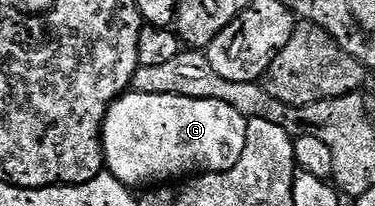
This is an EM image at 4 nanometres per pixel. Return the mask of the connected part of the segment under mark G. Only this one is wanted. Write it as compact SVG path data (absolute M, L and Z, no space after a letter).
M130 90L114 101L114 105L108 110L102 131L104 164L109 175L117 176L131 189L139 190L138 188L145 189L147 186L162 186L175 178L232 170L232 166L240 162L240 154L244 154L246 149L248 118L228 102L184 98L176 94L144 94Z

